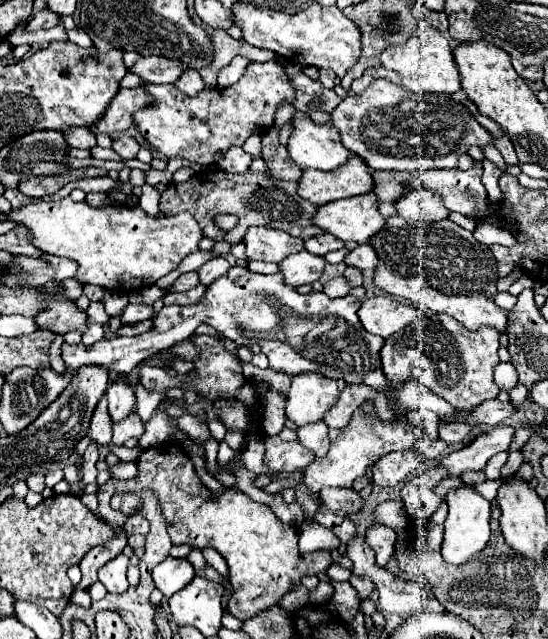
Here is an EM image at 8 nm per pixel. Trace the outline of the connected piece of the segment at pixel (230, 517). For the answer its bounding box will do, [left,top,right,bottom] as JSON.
[96,443,332,621]

